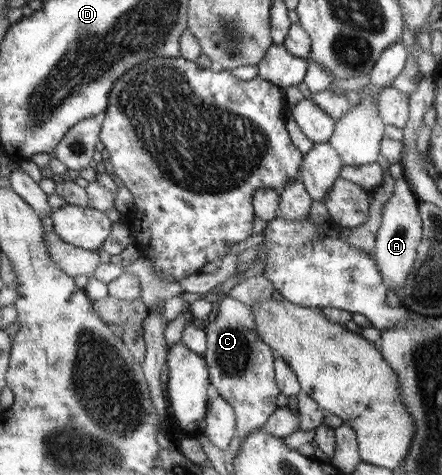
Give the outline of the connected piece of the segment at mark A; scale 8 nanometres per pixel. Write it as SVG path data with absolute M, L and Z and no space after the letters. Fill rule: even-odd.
M405 177L393 178L394 191L392 196L385 203L382 208L382 221L378 233L376 234L375 246L373 249L373 258L376 266L382 275L382 280L389 291L394 291L397 286L404 287L407 283L408 273L413 269L415 260L418 254L418 245L421 241L421 234L423 231L423 222L418 210L420 200L413 195L413 192L408 187Z

